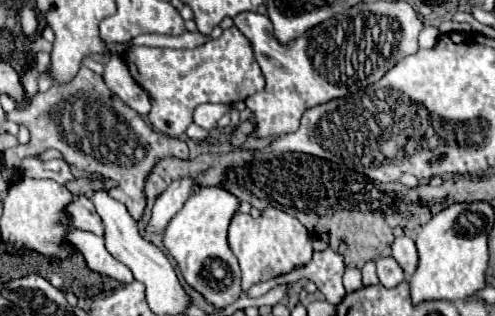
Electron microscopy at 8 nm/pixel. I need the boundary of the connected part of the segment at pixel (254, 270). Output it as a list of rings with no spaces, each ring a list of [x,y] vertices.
[[[263,210],[259,218],[251,218],[251,214],[237,212],[229,226],[229,246],[235,252],[241,272],[243,272],[243,292],[247,292],[253,284],[271,280],[279,274],[293,270],[295,266],[303,266],[303,262],[311,260],[311,234],[307,234],[305,226],[281,212],[281,210]]]

